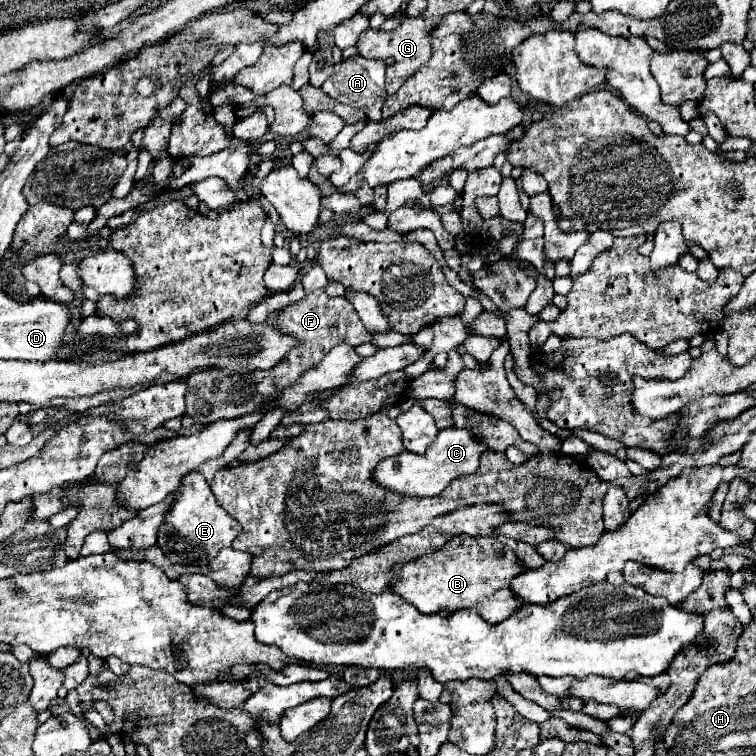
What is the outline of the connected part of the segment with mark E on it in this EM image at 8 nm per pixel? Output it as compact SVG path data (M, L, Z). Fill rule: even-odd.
M199 471L187 475L177 491L179 499L159 527L157 547L171 563L207 565L223 547L231 547L233 539L239 535L241 525L223 507L219 507L215 495L211 493L211 487Z

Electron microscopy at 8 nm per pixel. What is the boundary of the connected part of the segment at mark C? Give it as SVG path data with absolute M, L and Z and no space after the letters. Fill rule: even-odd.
M449 427L449 429L439 431L435 443L423 455L403 451L401 455L383 459L373 469L371 481L377 487L391 489L403 497L433 497L433 495L439 495L451 479L455 479L459 475L475 473L479 467L479 457L483 451L485 451L485 447L481 443L477 443L467 429Z

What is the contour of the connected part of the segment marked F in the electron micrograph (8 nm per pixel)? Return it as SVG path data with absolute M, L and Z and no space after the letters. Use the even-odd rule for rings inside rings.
M323 289L307 293L301 301L271 313L265 323L273 325L275 331L289 335L297 339L299 343L287 353L285 359L281 359L273 369L263 371L239 371L239 373L225 373L219 367L209 367L203 371L191 373L187 377L187 415L195 423L213 423L215 419L237 419L255 413L257 409L263 409L275 399L283 389L293 387L295 381L303 375L303 371L309 371L311 367L319 365L321 359L335 347L337 343L347 343L347 345L361 345L371 341L371 333L363 327L359 315L355 315L355 309L345 297L327 297Z

